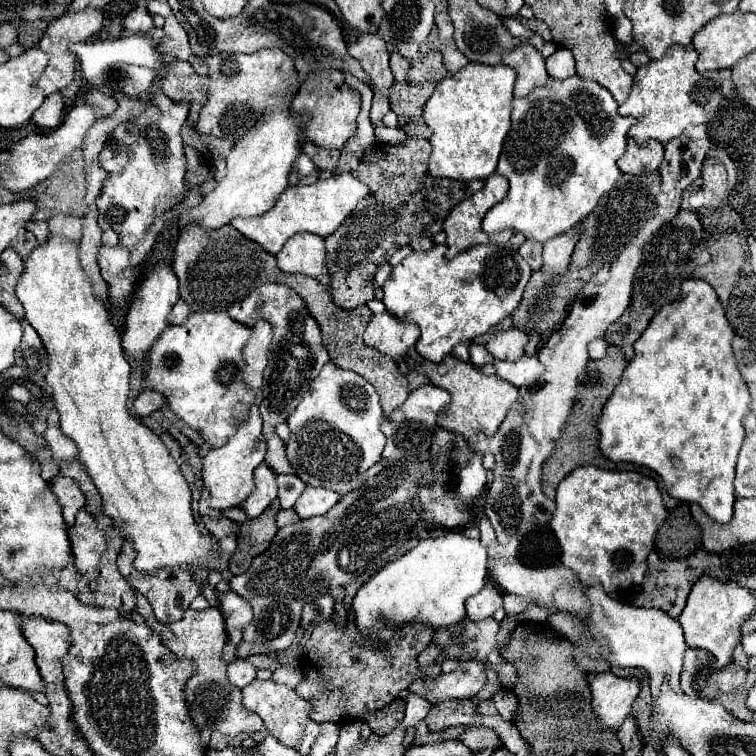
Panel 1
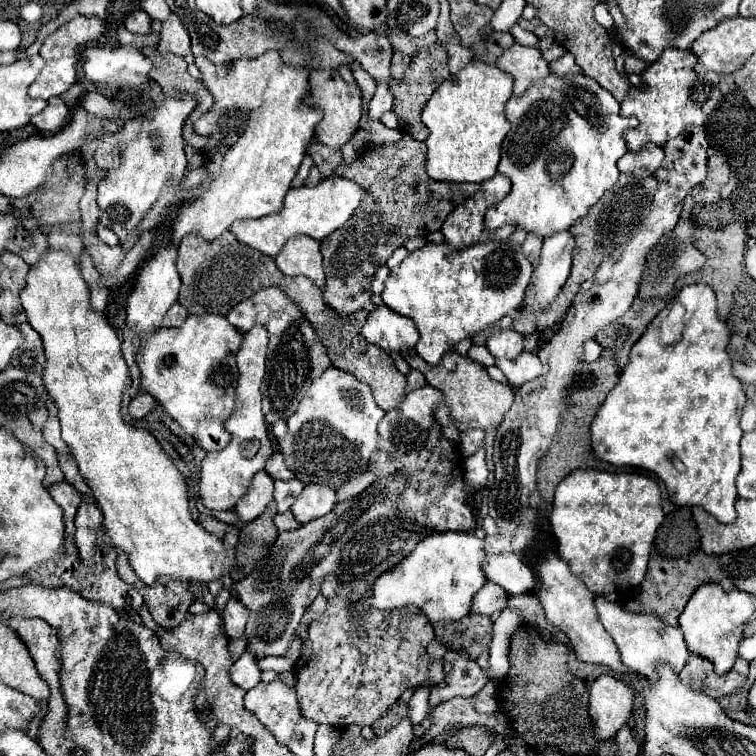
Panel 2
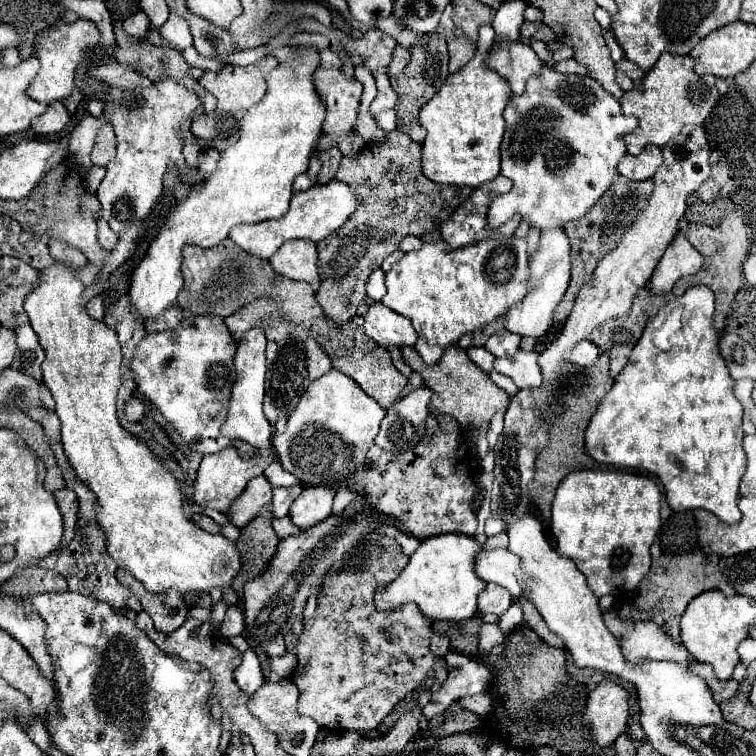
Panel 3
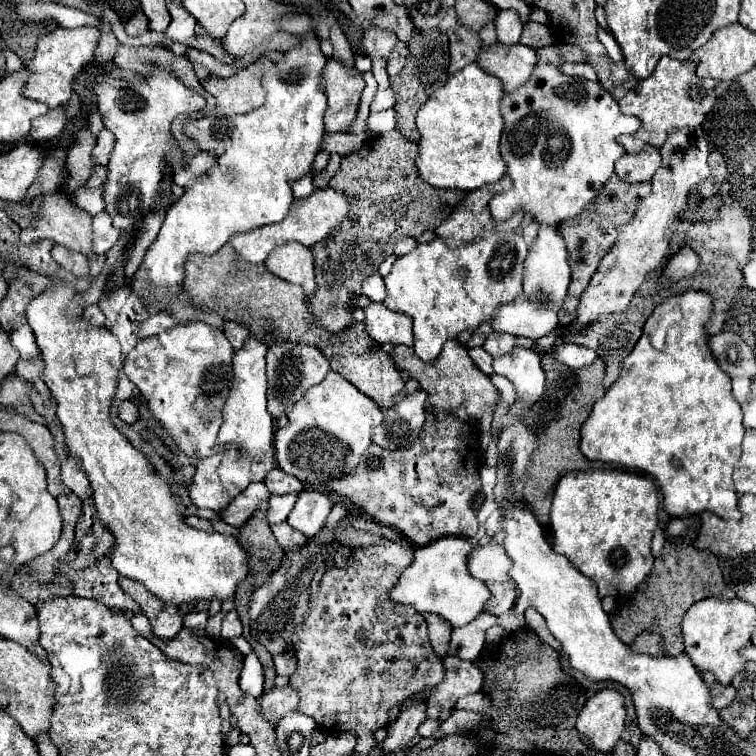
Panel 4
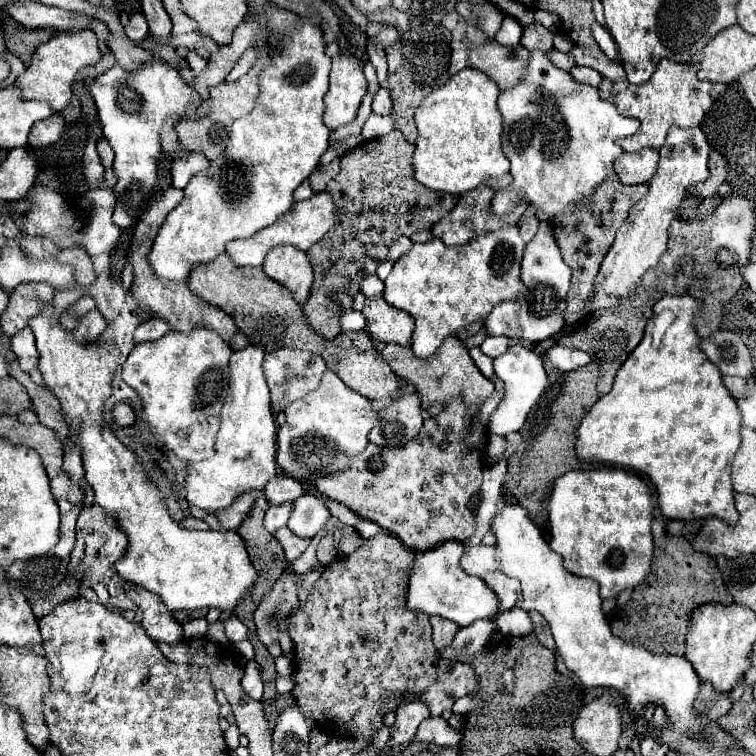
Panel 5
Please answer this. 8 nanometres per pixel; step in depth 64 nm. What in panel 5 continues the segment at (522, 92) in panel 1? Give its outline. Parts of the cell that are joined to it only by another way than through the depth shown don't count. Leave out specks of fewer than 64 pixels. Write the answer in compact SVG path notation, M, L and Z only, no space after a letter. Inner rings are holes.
M496 40L486 42L482 46L474 46L468 56L468 66L488 74L500 90L516 86L522 78L522 70L526 66L528 50L520 46L520 52L498 44Z

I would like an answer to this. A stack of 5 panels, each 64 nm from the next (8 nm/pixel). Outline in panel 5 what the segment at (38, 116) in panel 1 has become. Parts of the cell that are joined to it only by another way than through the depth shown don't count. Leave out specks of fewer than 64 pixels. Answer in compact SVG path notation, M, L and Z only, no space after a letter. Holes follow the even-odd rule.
M54 114L46 122L38 122L38 126L34 126L34 130L30 130L28 146L30 148L46 148L46 146L58 142L62 130L64 130L64 122L58 114Z

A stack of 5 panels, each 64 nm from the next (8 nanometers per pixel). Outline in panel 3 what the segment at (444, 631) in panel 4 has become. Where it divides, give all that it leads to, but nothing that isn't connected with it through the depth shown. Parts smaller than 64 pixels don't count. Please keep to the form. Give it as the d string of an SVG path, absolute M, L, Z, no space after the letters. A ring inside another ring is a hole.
M432 630L430 650L432 650L436 656L444 656L444 654L448 652L448 638L446 638L446 634L440 634L440 632Z

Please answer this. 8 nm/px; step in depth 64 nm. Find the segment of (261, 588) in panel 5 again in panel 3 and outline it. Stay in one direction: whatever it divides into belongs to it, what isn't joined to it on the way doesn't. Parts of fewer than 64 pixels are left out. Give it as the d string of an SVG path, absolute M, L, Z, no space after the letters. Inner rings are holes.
M264 508L254 520L250 520L242 530L236 542L242 556L240 578L234 578L232 584L250 582L258 578L274 558L278 550L278 536L272 530L272 510Z

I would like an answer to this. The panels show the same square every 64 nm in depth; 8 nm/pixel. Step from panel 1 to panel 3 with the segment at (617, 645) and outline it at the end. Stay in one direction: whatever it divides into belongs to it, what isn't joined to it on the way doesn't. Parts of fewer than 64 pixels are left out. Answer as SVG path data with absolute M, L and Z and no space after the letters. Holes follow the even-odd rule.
M606 610L604 620L606 620L606 626L610 628L610 632L620 640L622 652L626 654L626 660L630 660L630 662L640 662L644 658L674 660L674 662L688 660L684 646L676 644L654 622L624 624L616 618L614 610Z

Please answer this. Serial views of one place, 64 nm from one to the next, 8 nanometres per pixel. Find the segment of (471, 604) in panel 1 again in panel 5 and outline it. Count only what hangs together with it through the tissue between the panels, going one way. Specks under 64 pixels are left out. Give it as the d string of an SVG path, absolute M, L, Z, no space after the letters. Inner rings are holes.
M494 572L494 574L486 574L484 582L498 594L500 612L514 608L516 598L520 594L520 582L516 578L510 578L510 576L502 574L502 572Z

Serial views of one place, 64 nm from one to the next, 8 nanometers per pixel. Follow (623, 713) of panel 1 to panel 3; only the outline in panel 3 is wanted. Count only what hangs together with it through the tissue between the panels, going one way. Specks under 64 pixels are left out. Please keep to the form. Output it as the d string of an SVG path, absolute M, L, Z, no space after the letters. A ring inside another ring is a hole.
M604 680L590 692L582 724L592 732L598 746L608 748L620 734L624 734L626 722L628 692L622 686Z

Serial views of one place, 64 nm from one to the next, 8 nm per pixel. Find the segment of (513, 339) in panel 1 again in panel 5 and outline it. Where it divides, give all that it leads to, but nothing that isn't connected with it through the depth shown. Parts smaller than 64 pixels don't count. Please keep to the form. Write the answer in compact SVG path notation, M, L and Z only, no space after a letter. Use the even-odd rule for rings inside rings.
M486 336L480 350L490 356L490 358L498 358L500 354L504 354L508 350L508 338L506 336Z

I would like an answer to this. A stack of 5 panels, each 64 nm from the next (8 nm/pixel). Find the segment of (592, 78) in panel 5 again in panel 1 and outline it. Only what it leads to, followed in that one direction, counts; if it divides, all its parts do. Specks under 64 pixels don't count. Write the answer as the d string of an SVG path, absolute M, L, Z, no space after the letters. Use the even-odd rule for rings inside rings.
M560 48L546 60L546 70L552 78L570 78L576 74L574 56L570 50Z

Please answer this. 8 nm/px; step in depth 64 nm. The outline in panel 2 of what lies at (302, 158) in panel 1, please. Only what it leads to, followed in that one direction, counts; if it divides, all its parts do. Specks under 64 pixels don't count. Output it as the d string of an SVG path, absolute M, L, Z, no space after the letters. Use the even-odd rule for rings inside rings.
M306 156L306 158L304 158L304 162L302 162L302 166L300 166L300 170L298 170L298 174L296 174L296 178L294 178L294 182L292 182L292 186L294 186L294 188L304 186L304 180L306 180L306 176L308 176L310 166L312 166L312 158L310 158L310 156Z

